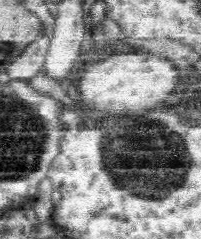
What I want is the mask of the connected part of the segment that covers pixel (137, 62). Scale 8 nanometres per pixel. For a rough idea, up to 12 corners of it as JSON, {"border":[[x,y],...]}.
{"border":[[108,52],[85,69],[91,110],[154,108],[180,84],[171,58]]}

